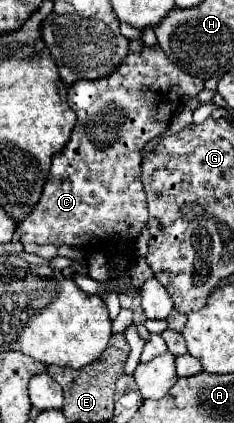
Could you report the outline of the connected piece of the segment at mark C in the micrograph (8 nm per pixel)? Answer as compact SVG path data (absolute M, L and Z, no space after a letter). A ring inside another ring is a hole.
M143 47L143 53L129 53L125 65L101 81L77 81L69 87L69 107L77 113L77 125L63 151L55 153L43 193L33 211L19 225L21 243L53 243L73 245L85 251L107 251L109 259L130 260L135 237L147 221L147 195L141 183L141 149L147 141L167 129L171 117L181 105L183 95L195 97L203 89L203 81L189 77L165 53Z

